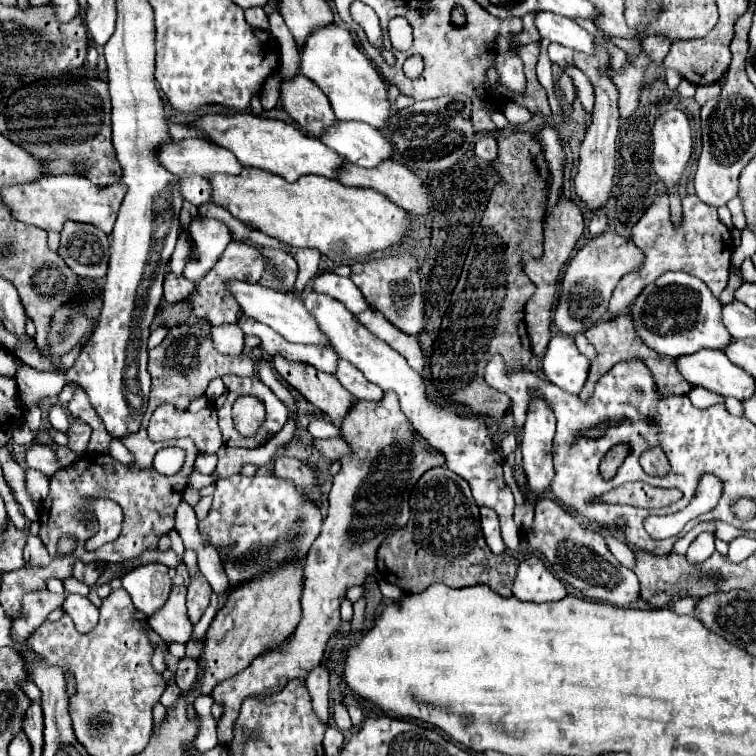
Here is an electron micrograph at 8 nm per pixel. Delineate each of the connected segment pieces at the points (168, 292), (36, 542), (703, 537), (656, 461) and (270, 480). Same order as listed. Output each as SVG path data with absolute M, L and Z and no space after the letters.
M166 274L164 278L164 300L168 304L178 304L178 302L184 302L188 296L192 296L192 292L196 290L196 284L186 280L184 276L176 278L174 274Z
M28 534L26 546L24 546L24 560L30 564L30 560L44 560L44 564L50 562L48 550L44 550L44 542L40 542L38 534Z
M702 532L688 548L686 552L686 560L690 564L702 564L706 558L710 558L714 554L714 534L712 532Z
M652 448L640 456L640 466L650 476L666 476L668 474L668 458L660 448Z
M234 474L230 478L220 478L216 482L216 490L214 490L214 502L210 506L208 516L198 522L200 532L208 534L210 544L220 548L226 544L234 544L234 550L230 552L224 572L230 578L230 588L234 588L236 584L242 584L250 578L254 578L260 570L272 568L292 556L306 556L314 538L318 536L322 526L322 514L320 510L300 492L296 492L294 484L288 480L278 480L276 476L244 476L244 474Z

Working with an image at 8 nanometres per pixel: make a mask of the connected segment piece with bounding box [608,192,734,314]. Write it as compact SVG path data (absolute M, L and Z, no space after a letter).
M666 192L658 194L654 198L654 202L650 204L650 208L644 212L644 216L634 224L632 232L630 232L630 240L642 250L644 260L640 264L640 268L636 268L634 272L626 274L610 300L610 314L620 314L624 308L628 308L632 304L632 300L642 292L642 288L646 284L650 284L652 280L656 280L658 276L662 276L664 272L688 272L696 278L700 278L704 284L708 284L708 288L712 290L712 294L718 298L720 292L726 288L728 284L728 274L730 274L730 256L734 250L732 244L732 236L730 230L720 222L716 208L704 204L702 200L693 195L687 195L682 200L682 209L684 220L682 226L676 230L670 222L670 208L668 208L668 196Z

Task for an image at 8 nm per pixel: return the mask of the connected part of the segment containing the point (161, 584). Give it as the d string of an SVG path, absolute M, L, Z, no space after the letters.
M144 564L144 566L130 570L122 578L122 586L130 594L134 608L138 612L146 614L146 618L150 618L164 606L164 602L170 594L172 582L168 576L168 566Z

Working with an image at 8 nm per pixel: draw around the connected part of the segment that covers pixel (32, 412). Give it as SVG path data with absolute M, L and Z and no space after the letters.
M28 406L26 414L24 414L24 420L30 426L30 430L36 434L34 442L38 442L38 434L40 434L40 428L42 428L42 410L38 406Z

